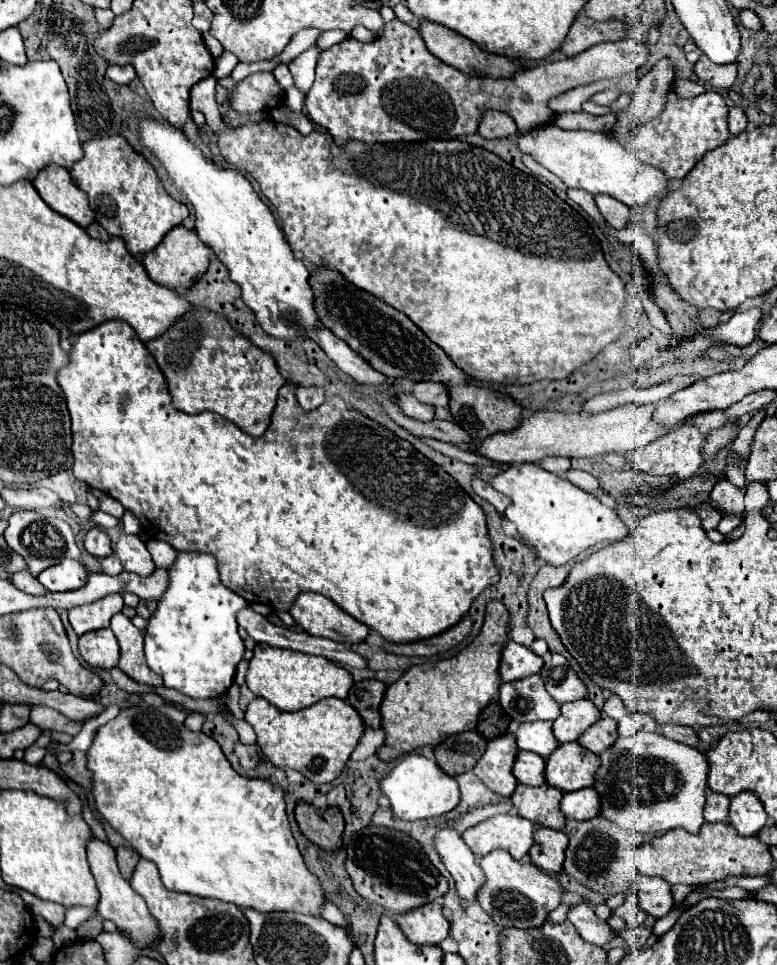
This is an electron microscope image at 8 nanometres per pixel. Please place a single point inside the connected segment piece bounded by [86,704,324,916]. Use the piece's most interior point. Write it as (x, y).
(171, 793)

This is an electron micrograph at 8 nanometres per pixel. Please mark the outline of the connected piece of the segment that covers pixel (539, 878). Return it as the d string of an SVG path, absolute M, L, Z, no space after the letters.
M496 850L480 858L480 868L486 874L484 886L478 890L478 904L502 928L536 928L542 926L546 916L560 904L564 894L562 886L548 874L542 874L530 862L516 862L508 852Z

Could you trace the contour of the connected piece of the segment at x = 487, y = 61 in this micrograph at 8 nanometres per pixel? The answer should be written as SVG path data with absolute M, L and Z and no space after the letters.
M420 20L420 28L418 28L426 48L436 56L440 58L442 62L454 66L454 68L460 68L462 72L468 72L468 74L474 74L474 76L492 76L492 78L508 78L512 76L514 72L520 70L518 64L514 64L512 60L504 58L504 56L498 56L498 54L490 54L490 52L484 52L478 44L474 44L472 40L464 38L462 34L454 32L454 30L448 30L436 22L430 22L430 20Z

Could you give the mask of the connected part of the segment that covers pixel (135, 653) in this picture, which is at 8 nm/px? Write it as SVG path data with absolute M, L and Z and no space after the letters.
M116 614L112 618L110 630L118 638L120 644L120 670L128 674L132 680L150 684L150 686L162 686L160 676L156 676L146 660L144 660L144 634L132 624L132 620L124 614Z

